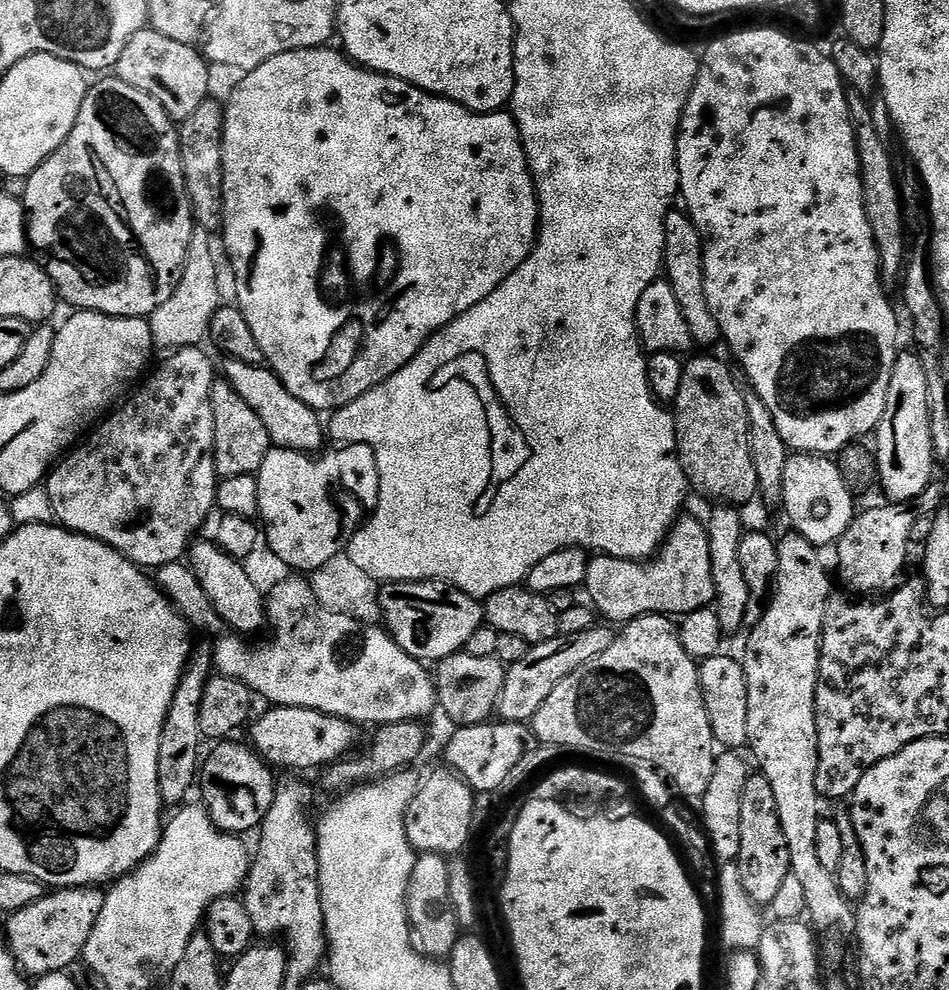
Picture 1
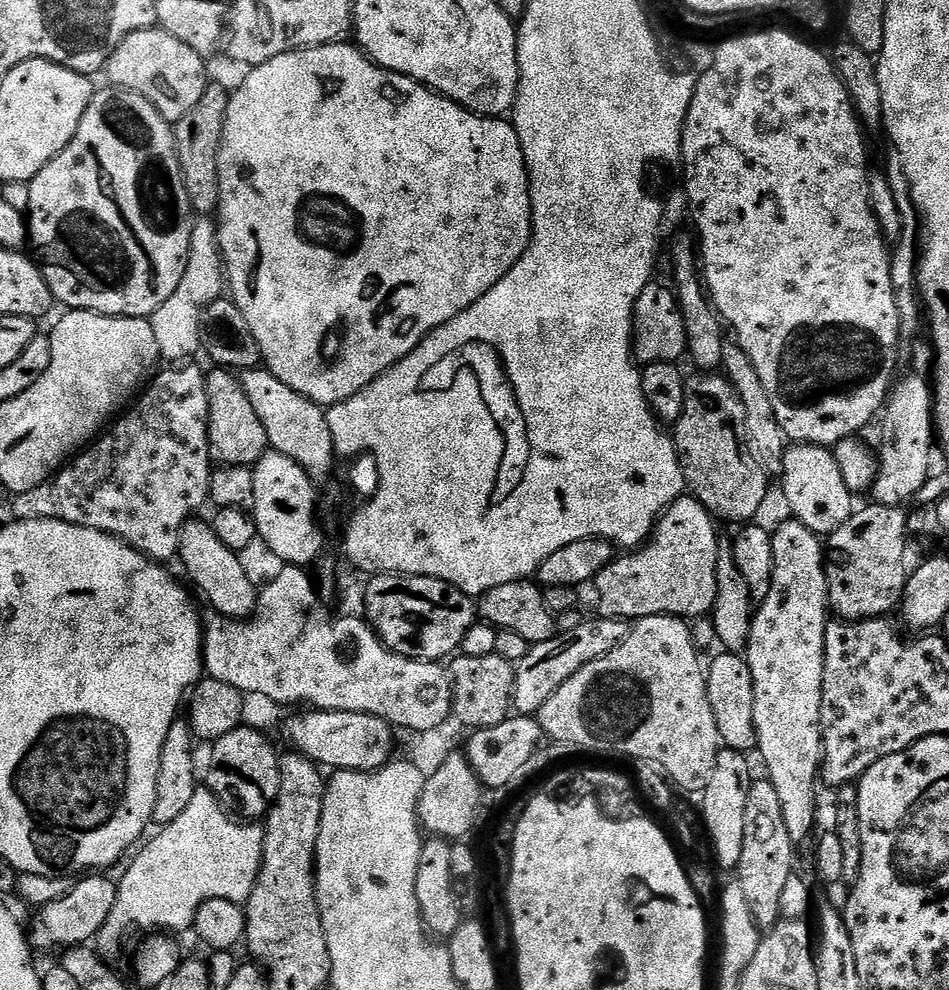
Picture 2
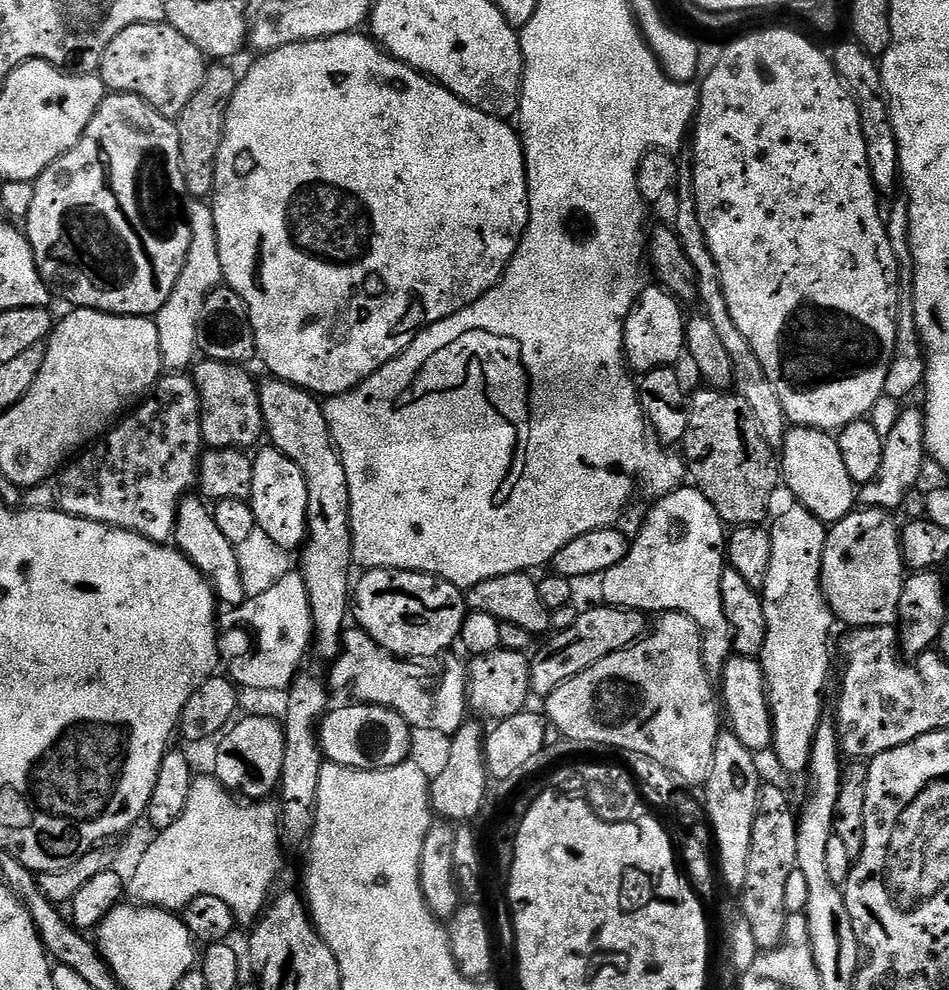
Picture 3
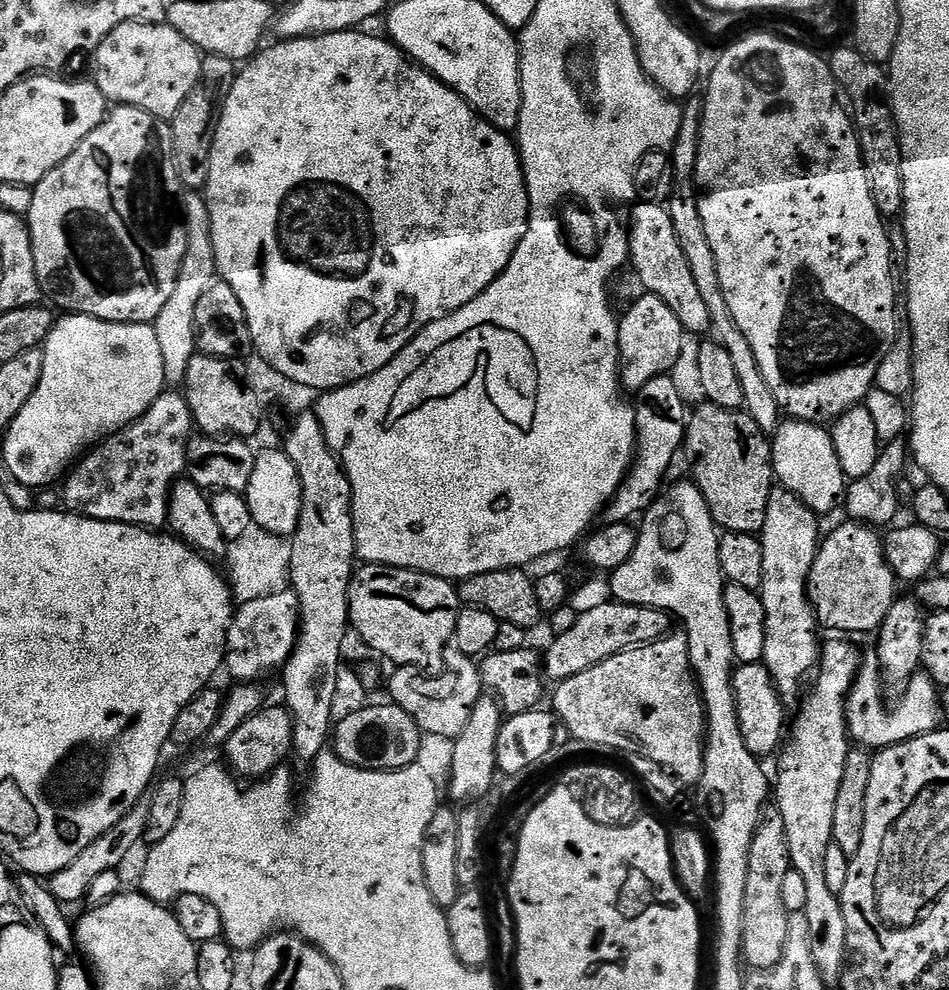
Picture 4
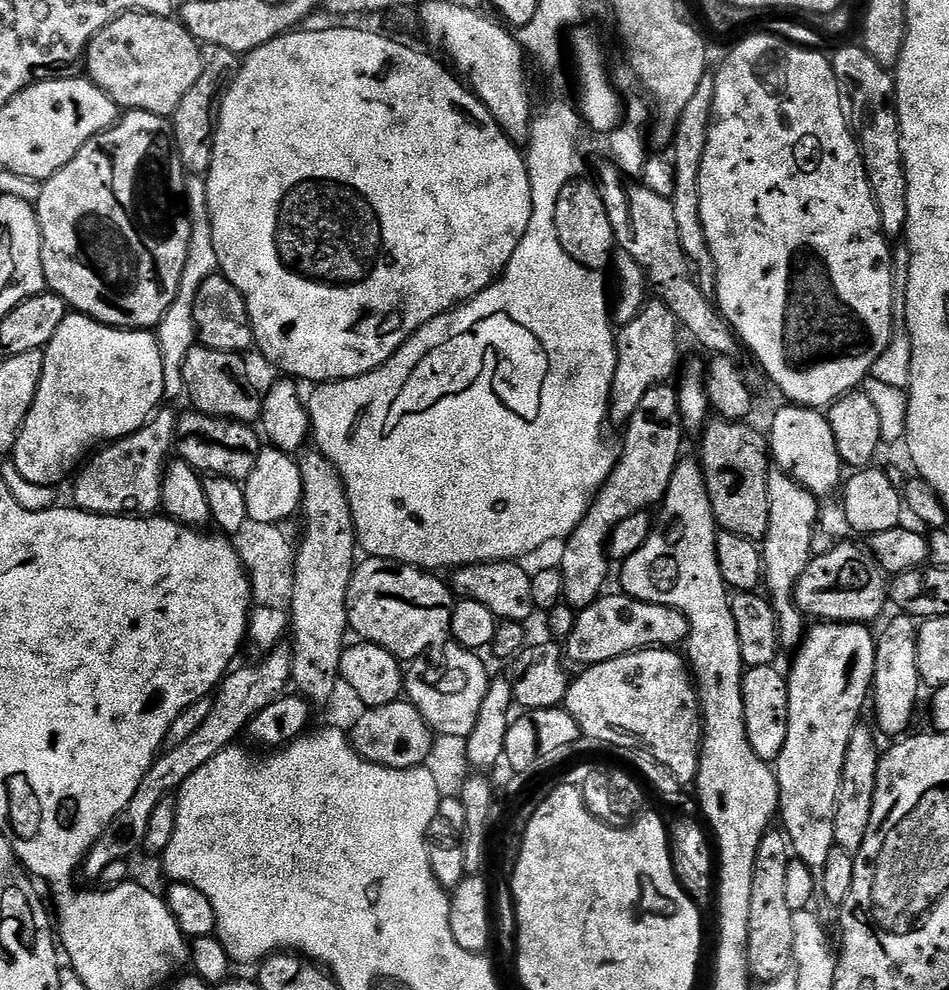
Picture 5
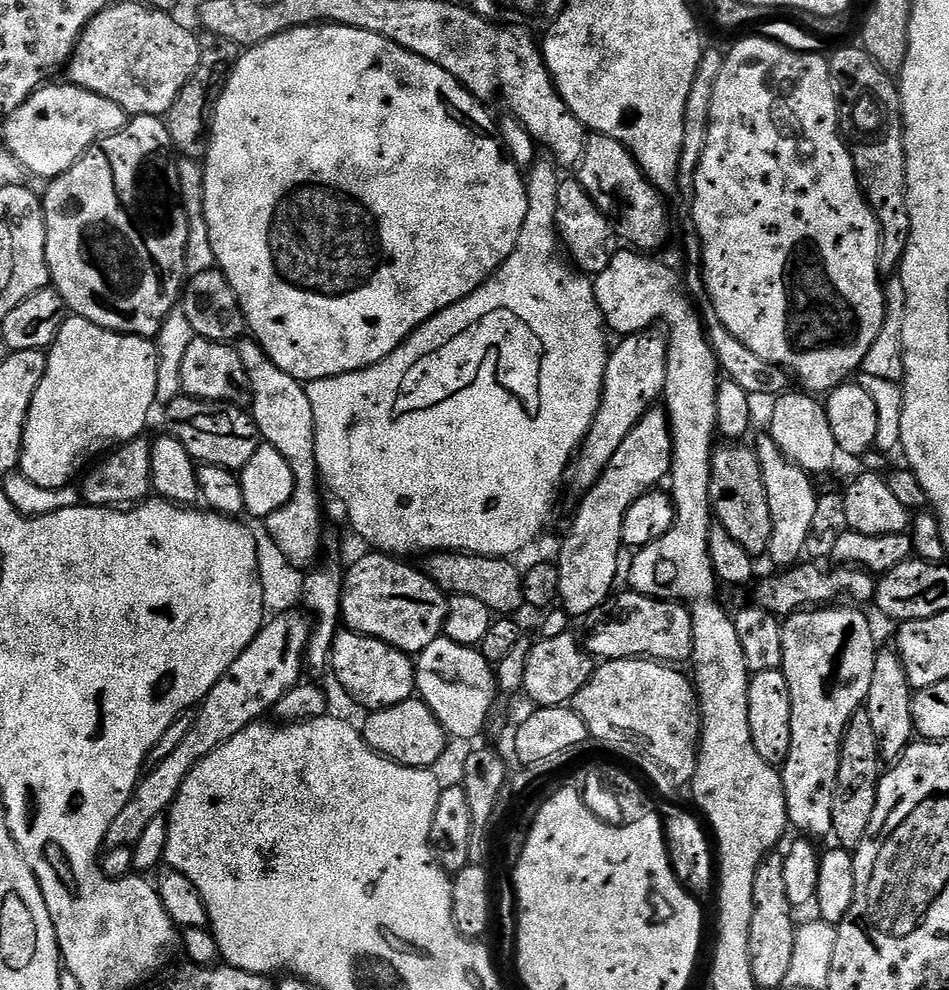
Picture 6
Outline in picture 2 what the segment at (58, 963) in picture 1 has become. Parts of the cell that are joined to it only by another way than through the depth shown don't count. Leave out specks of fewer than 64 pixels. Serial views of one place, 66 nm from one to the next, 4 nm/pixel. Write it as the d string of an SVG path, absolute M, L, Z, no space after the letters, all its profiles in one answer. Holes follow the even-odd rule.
M88 874L77 879L69 887L67 894L58 898L58 902L50 902L50 906L35 913L36 921L32 924L32 932L30 928L30 943L33 949L79 948L95 941L102 926L106 926L106 918L110 918L110 910L114 910L116 885L117 881L111 880L108 874Z

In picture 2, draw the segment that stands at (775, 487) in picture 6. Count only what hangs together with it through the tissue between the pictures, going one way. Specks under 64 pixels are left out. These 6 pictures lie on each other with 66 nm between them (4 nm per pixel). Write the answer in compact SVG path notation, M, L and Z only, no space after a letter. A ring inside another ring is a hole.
M788 518L772 532L774 546L774 574L770 582L770 594L759 601L752 618L752 629L746 649L746 659L750 666L750 674L754 674L754 726L756 727L755 751L764 759L766 779L778 790L778 799L782 802L782 819L786 822L786 830L790 830L790 838L796 845L803 845L803 840L812 832L816 824L816 784L820 775L820 766L824 758L824 739L820 736L820 715L822 714L822 674L824 673L824 635L830 622L830 605L828 602L828 574L826 571L826 548L821 537L811 532L800 520Z

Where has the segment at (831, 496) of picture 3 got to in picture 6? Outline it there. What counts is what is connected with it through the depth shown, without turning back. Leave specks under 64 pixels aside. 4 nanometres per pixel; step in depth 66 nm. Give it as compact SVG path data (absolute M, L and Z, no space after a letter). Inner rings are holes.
M788 390L783 395L775 397L776 405L772 408L772 440L782 450L785 457L800 469L809 474L828 472L837 467L838 449L835 436L831 432L830 418L825 405L815 395L807 391ZM816 400L819 400L816 401Z

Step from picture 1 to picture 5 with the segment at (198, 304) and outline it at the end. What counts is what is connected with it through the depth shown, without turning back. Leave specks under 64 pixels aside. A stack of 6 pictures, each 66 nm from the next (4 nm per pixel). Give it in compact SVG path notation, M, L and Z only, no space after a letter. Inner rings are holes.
M192 174L187 177L186 207L192 221L192 229L190 230L190 246L186 250L186 266L182 266L182 282L178 286L178 294L170 310L166 310L162 322L154 332L160 344L162 370L164 371L164 394L168 398L185 395L182 366L186 366L186 354L190 354L190 350L198 343L198 333L194 322L194 298L198 294L198 286L202 286L206 278L217 275L220 267L218 250L214 250L214 234L208 213L208 195L203 175Z

